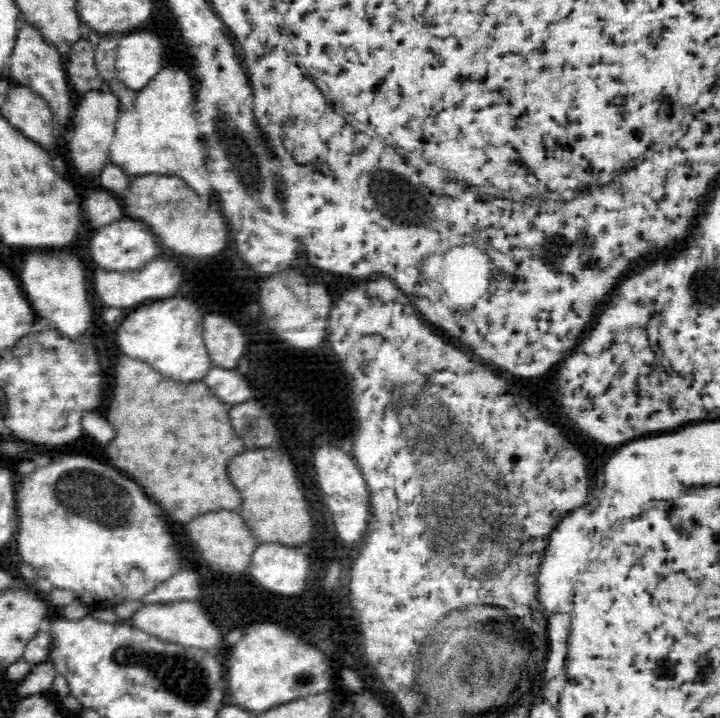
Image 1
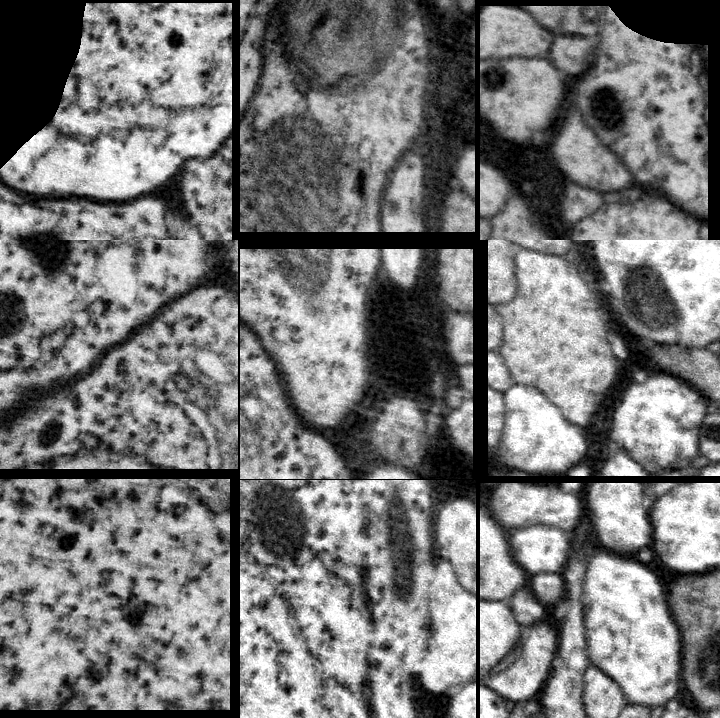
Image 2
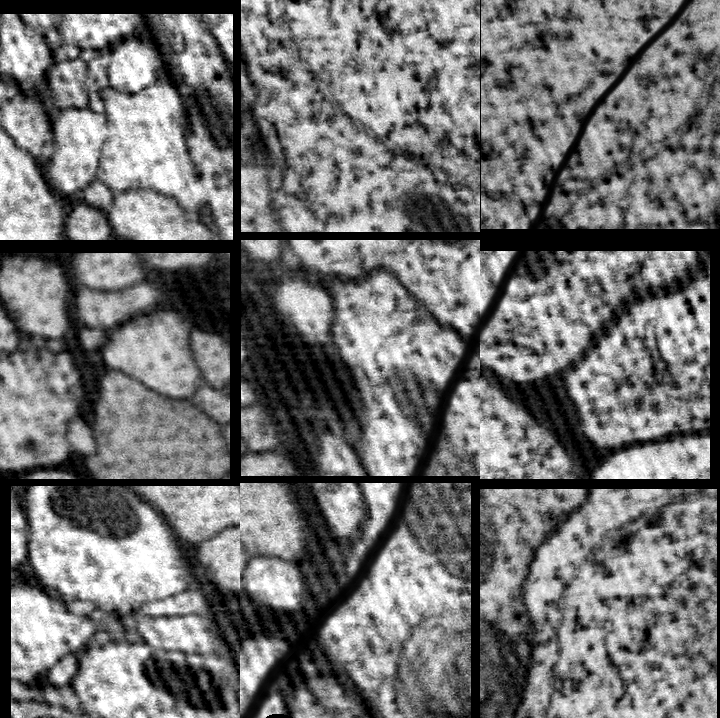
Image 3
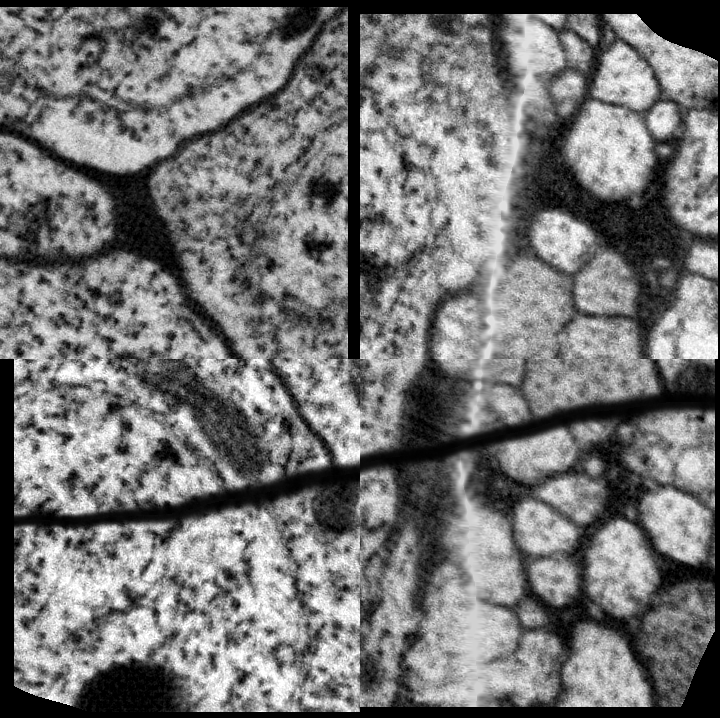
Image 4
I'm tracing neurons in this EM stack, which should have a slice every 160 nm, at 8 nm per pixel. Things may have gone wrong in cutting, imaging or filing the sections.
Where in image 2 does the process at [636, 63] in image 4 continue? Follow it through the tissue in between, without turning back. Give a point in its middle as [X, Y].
[497, 30]

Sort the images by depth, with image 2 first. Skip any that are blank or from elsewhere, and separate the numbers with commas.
2, 1, 3, 4

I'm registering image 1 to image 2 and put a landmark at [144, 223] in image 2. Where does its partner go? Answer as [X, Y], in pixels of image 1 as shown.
[600, 426]

